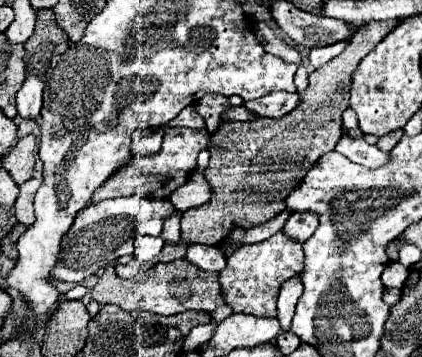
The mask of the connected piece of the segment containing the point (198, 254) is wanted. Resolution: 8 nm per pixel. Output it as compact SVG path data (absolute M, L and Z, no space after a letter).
M190 246L186 260L208 272L220 272L226 266L226 254L218 246Z

